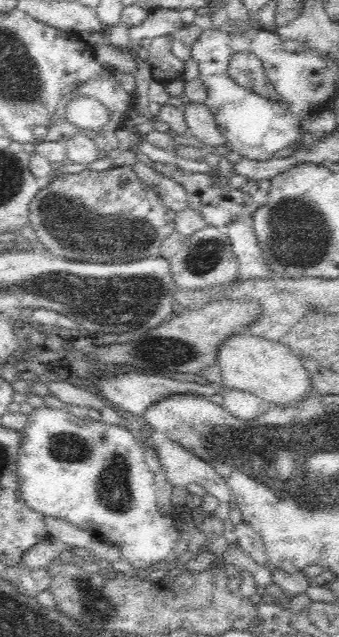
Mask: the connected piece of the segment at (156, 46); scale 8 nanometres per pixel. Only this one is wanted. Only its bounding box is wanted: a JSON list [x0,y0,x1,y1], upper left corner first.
[150,34,185,85]

